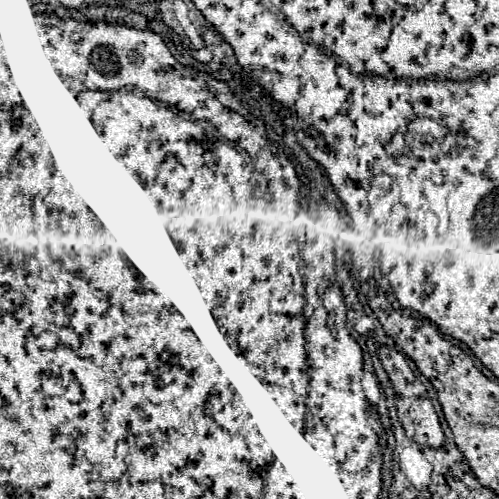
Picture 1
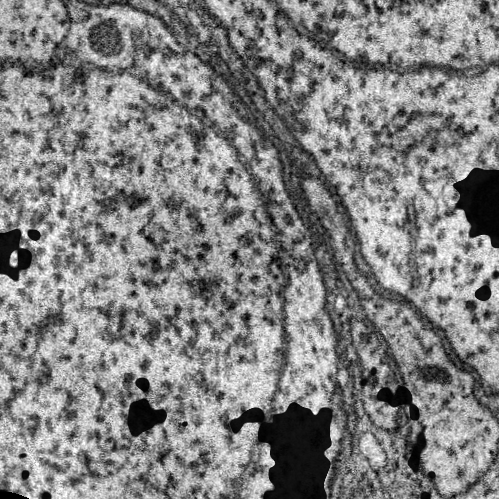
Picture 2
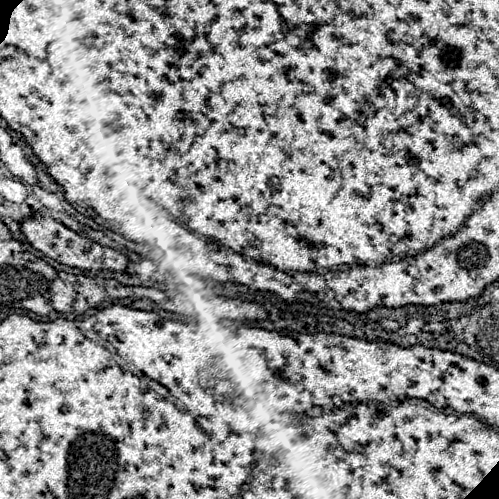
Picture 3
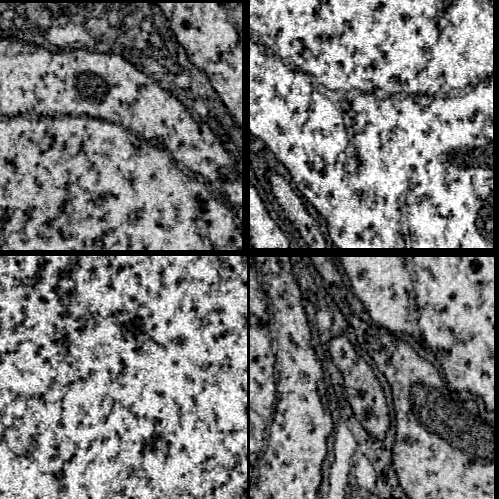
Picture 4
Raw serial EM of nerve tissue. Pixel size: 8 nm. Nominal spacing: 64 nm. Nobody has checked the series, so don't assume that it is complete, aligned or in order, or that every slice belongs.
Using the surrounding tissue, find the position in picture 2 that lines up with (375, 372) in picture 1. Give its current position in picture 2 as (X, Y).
(350, 354)

